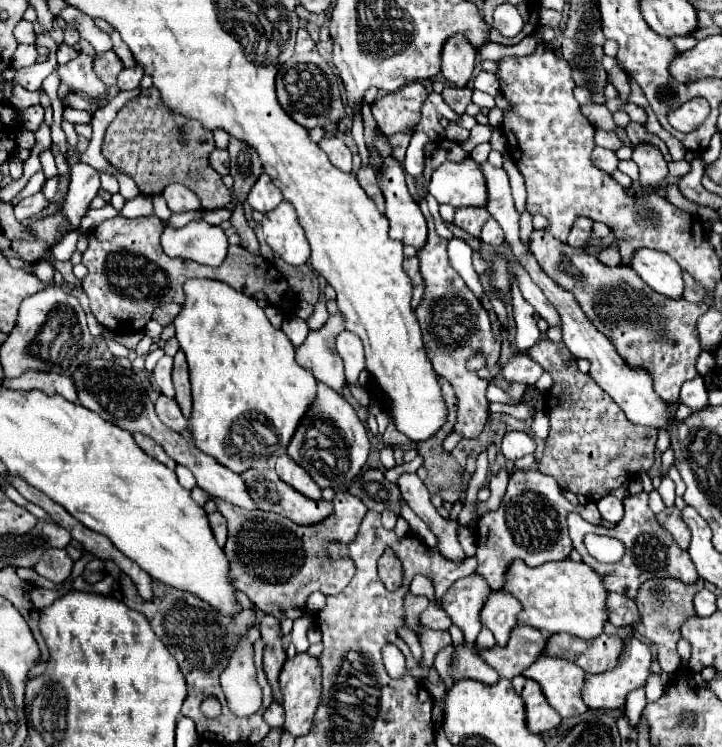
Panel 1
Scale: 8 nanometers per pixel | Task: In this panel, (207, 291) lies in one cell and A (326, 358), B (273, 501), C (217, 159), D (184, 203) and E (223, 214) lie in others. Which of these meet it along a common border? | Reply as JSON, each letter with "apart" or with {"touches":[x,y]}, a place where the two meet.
{"A":{"touches":[303,367]},"B":{"touches":[256,469]},"C":"apart","D":"apart","E":"apart"}

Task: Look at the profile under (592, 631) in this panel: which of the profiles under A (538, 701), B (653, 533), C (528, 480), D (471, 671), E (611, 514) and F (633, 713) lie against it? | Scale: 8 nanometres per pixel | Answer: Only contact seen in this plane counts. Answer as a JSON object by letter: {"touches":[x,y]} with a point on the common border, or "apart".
{"A":"apart","B":{"touches":[598,573]},"C":{"touches":[529,566]},"D":"apart","E":"apart","F":"apart"}

